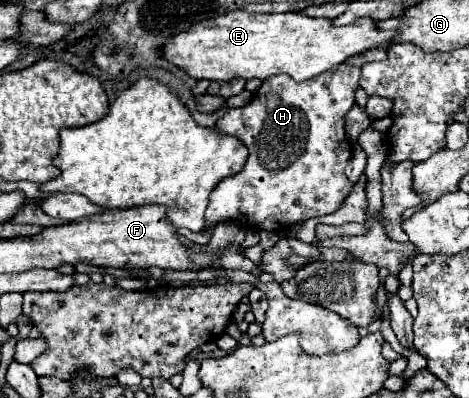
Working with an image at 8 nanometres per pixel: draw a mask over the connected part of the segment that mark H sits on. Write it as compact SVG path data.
M348 63L336 65L320 73L316 79L300 83L294 81L290 75L274 75L272 79L266 79L262 83L262 87L254 93L248 105L230 109L222 119L218 119L216 129L220 129L226 135L234 135L242 143L246 143L250 155L244 169L238 175L222 179L212 191L206 209L206 227L212 227L216 221L236 219L248 229L252 229L254 223L258 225L256 229L278 231L282 227L296 225L306 219L328 215L340 209L354 187L344 175L344 169L352 154L344 127L345 115L354 107L354 91L360 87L358 81L360 67L352 67Z

